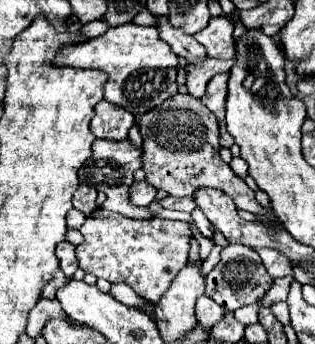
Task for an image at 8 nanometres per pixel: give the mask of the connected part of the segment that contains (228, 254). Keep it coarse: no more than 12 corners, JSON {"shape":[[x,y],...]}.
{"shape":[[225,246],[205,292],[229,312],[273,286],[259,254]]}

